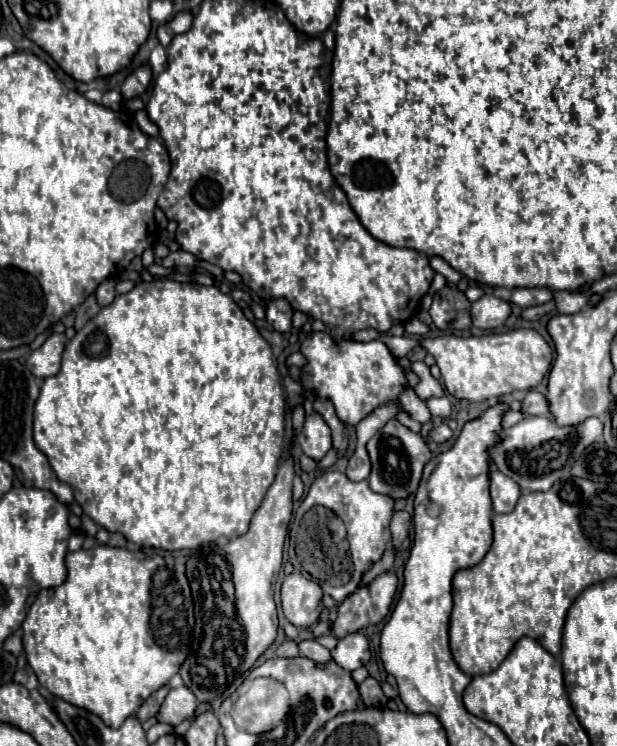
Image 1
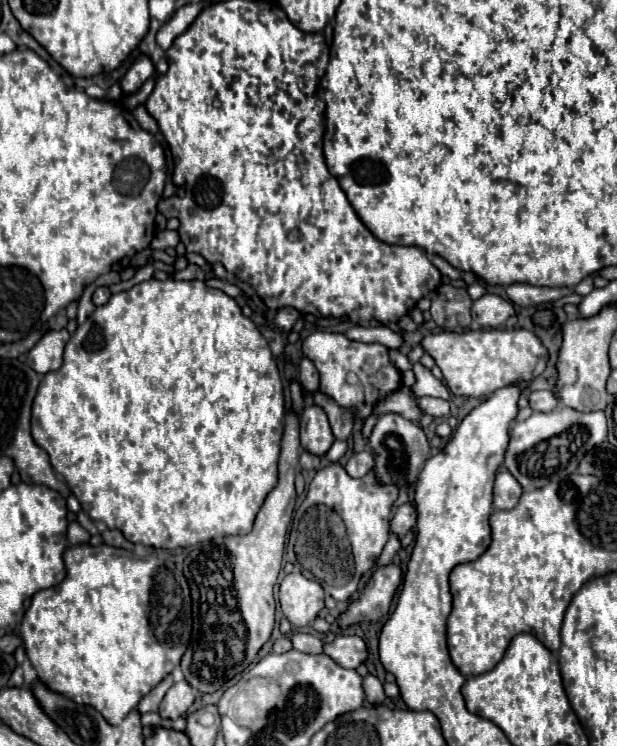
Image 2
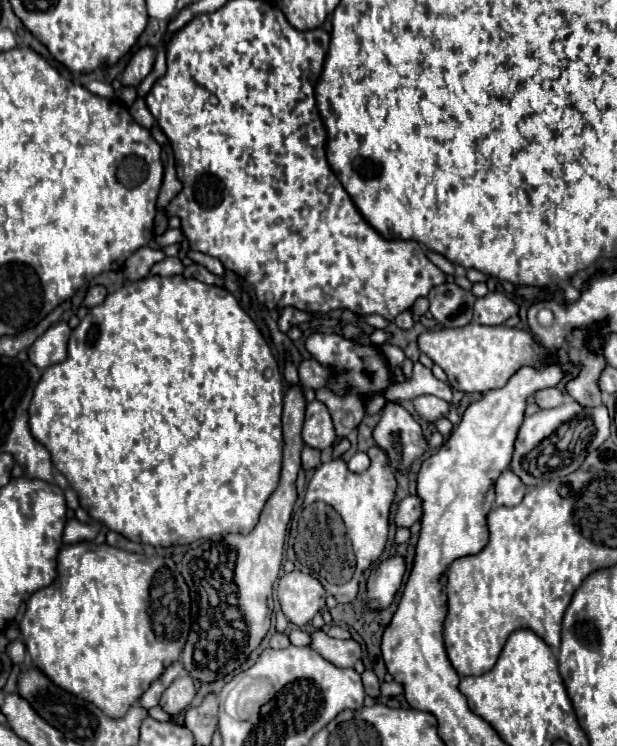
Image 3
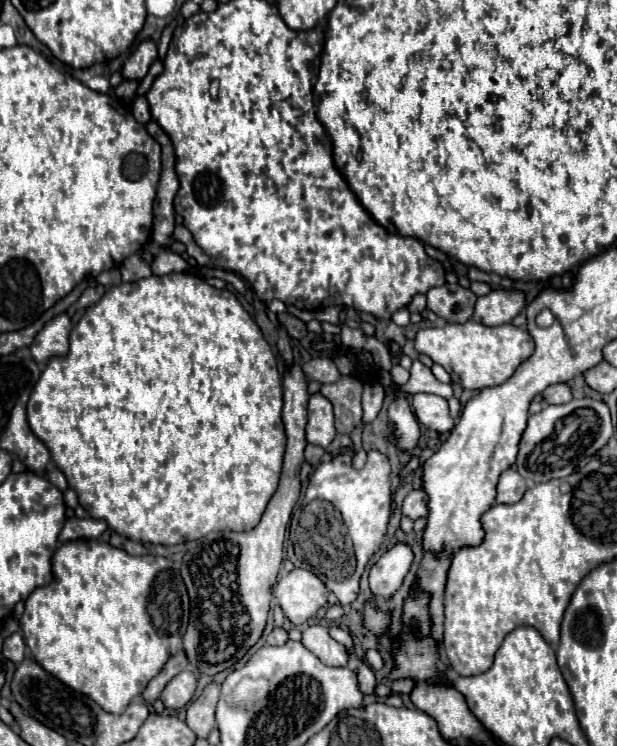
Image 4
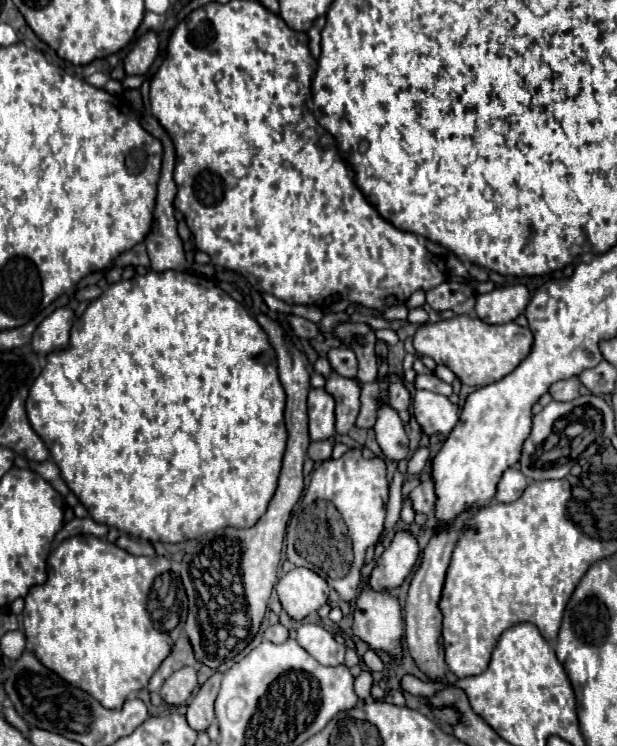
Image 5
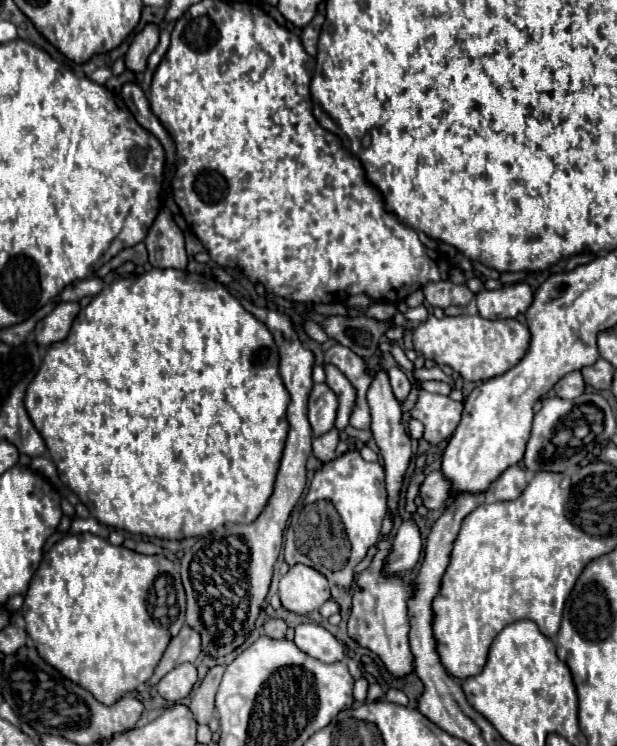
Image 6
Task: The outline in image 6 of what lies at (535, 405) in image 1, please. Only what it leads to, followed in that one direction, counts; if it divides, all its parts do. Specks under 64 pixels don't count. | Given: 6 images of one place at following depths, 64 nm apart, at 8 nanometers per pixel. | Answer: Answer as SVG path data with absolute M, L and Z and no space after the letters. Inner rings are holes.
M570 372L568 376L564 376L564 378L554 386L556 394L558 394L560 398L566 398L566 400L572 400L572 398L580 396L580 394L584 392L584 388L586 388L586 384L584 384L584 378L582 378L580 372Z

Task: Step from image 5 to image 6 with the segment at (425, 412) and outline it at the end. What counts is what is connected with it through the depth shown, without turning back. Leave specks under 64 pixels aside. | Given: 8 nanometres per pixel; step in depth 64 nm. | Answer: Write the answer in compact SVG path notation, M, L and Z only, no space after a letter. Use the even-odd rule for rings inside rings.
M420 390L412 416L424 424L422 438L430 444L440 444L442 440L448 440L456 430L462 416L462 402Z

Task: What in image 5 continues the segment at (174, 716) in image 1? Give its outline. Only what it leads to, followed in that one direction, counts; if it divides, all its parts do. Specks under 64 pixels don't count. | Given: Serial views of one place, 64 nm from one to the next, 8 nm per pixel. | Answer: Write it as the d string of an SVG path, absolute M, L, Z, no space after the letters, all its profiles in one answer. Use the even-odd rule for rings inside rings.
M192 666L180 668L162 684L160 696L162 696L164 702L178 706L178 704L182 704L182 702L186 702L190 698L196 684L198 684L196 682L196 670Z

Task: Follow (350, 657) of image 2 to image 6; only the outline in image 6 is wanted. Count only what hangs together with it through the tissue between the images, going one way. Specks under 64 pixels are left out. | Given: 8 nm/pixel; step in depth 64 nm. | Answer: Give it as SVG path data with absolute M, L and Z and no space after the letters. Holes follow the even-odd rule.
M304 622L294 628L294 644L322 662L338 662L344 658L344 646L326 628L314 622Z

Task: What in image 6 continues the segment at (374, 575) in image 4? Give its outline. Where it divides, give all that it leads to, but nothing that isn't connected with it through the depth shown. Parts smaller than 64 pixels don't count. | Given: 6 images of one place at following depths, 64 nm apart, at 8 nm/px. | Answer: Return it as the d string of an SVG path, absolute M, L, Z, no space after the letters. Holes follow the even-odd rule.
M412 518L404 520L402 526L396 530L392 552L386 560L386 570L390 574L400 574L400 576L408 574L416 566L420 552L422 552L420 528Z

